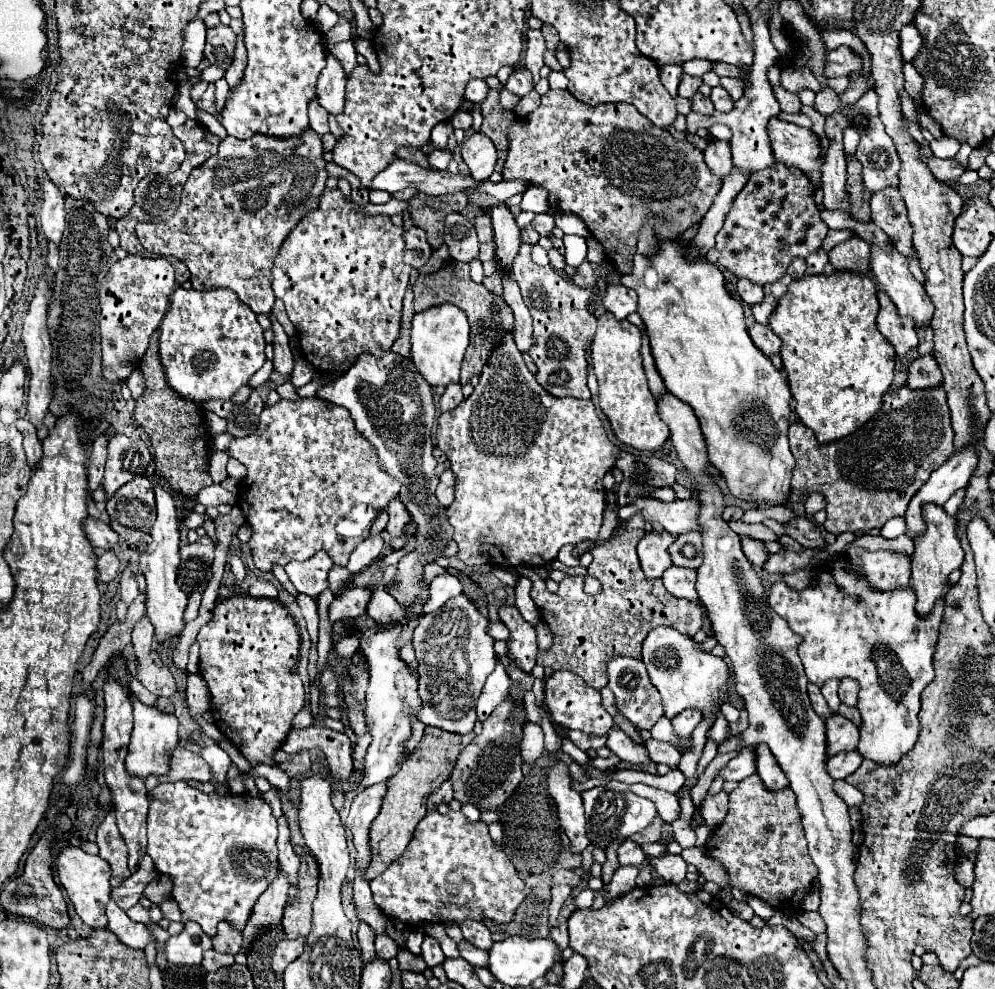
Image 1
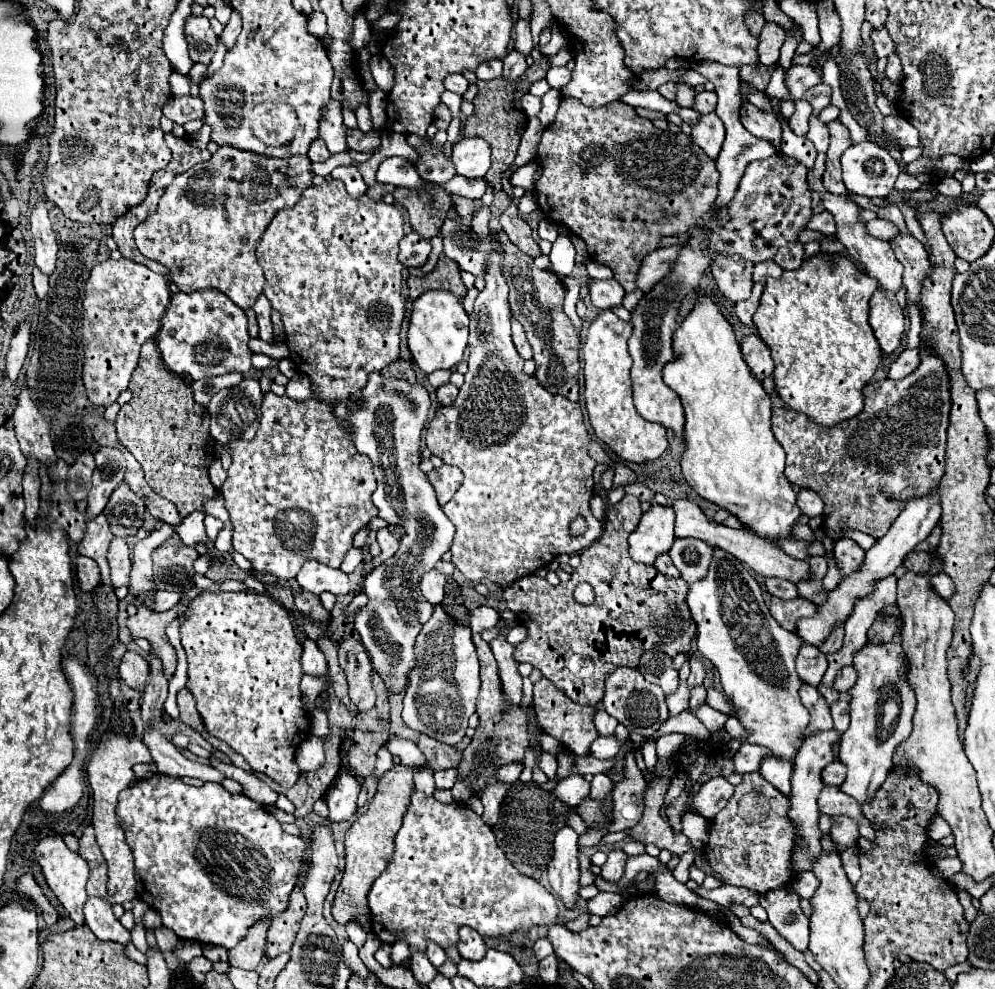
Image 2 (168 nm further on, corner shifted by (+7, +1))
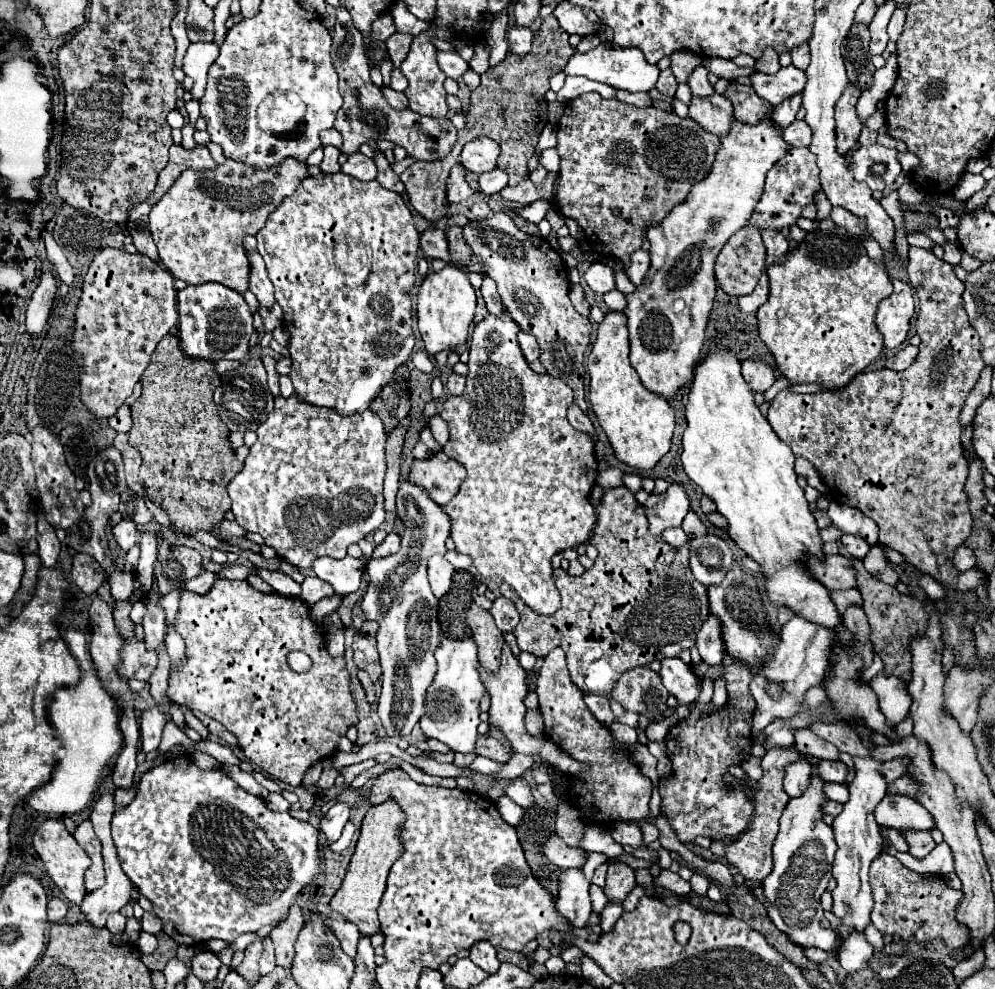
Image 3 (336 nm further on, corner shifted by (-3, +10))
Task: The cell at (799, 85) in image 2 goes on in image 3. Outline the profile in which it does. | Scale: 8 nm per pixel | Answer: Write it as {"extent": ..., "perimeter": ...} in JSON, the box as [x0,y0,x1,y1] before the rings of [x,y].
{"extent":[751,66,807,106],"perimeter":[[[795,66],[781,68],[777,74],[755,72],[751,76],[751,86],[753,86],[755,94],[773,106],[779,106],[779,102],[801,92],[805,82],[807,82],[805,72]]]}

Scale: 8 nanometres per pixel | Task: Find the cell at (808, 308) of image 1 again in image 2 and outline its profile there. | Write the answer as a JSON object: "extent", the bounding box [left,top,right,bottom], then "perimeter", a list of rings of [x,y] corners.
{"extent":[753,253,881,427],"perimeter":[[[819,253],[815,257],[807,257],[803,261],[803,265],[795,271],[783,271],[783,275],[779,279],[767,279],[765,291],[761,295],[761,303],[759,309],[753,315],[753,325],[757,329],[757,333],[761,335],[761,339],[769,345],[773,361],[775,361],[775,371],[773,371],[773,379],[775,379],[775,389],[779,393],[779,397],[785,401],[787,407],[791,407],[793,411],[799,411],[803,415],[807,415],[813,423],[823,425],[823,427],[833,427],[835,423],[841,423],[845,419],[851,419],[853,415],[857,415],[863,409],[863,387],[871,381],[871,377],[875,375],[879,363],[881,363],[881,347],[877,347],[877,339],[873,335],[873,329],[867,323],[867,315],[869,315],[869,299],[877,289],[877,279],[871,279],[869,275],[865,275],[849,257],[845,255],[827,255],[827,253]]]}

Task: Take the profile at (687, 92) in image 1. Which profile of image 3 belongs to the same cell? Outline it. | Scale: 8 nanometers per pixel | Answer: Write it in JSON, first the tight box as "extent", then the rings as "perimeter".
{"extent":[655,68,677,96],"perimeter":[[[667,68],[667,70],[661,70],[661,74],[659,74],[659,80],[657,80],[657,86],[655,86],[661,94],[665,94],[665,96],[675,96],[675,90],[677,90],[677,80],[675,80],[675,76],[671,74],[671,70]]]}

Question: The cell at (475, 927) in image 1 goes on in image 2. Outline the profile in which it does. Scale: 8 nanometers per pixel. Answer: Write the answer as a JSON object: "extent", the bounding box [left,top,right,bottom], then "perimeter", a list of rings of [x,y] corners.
{"extent":[459,927,487,961],"perimeter":[[[461,927],[459,929],[459,953],[463,959],[471,959],[471,961],[477,961],[477,959],[483,959],[485,957],[485,951],[487,951],[487,945],[483,941],[483,937],[473,931],[471,927]]]}

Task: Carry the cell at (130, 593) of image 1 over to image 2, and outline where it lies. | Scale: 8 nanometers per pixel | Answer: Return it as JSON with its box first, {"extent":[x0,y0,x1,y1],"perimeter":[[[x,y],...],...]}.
{"extent":[107,537,131,589],"perimeter":[[[115,537],[111,541],[107,559],[109,559],[109,567],[111,567],[113,587],[119,589],[121,585],[129,585],[129,579],[131,579],[129,577],[129,573],[131,573],[131,549],[129,549],[127,541],[121,539],[121,537]]]}

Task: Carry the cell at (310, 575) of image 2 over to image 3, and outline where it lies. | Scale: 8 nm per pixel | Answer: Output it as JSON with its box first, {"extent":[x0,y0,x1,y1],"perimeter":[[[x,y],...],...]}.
{"extent":[313,556,365,596],"perimeter":[[[325,556],[317,558],[317,562],[313,564],[313,572],[317,574],[317,578],[329,582],[335,588],[335,594],[339,596],[345,596],[359,588],[363,568],[365,562],[361,558],[351,558],[351,556],[345,556],[343,560]]]}

